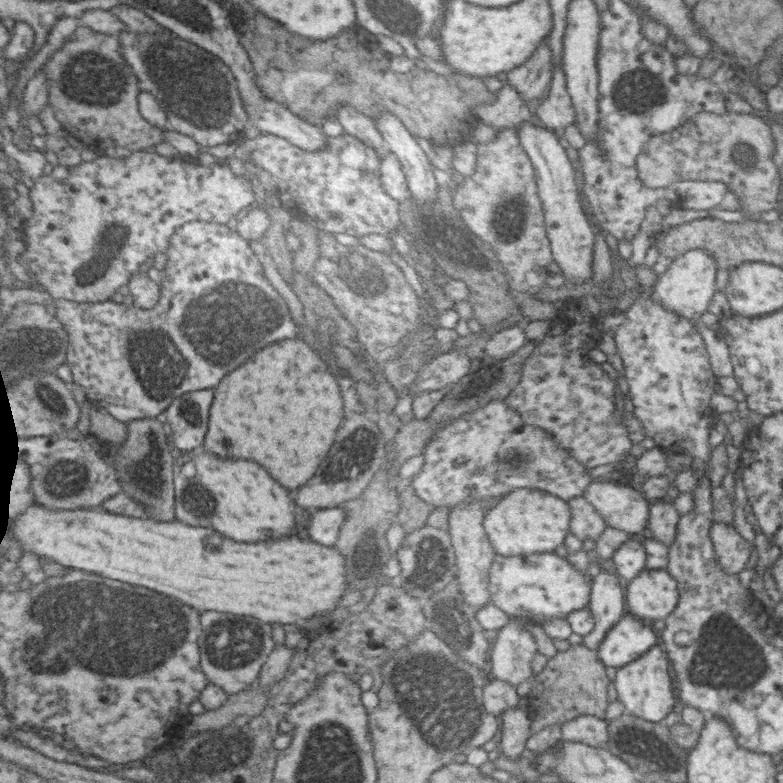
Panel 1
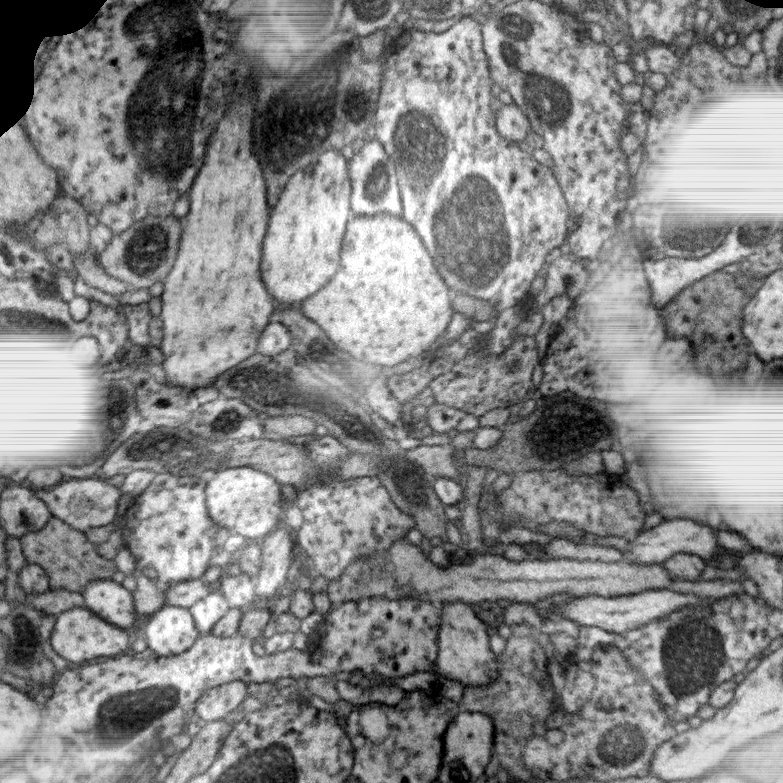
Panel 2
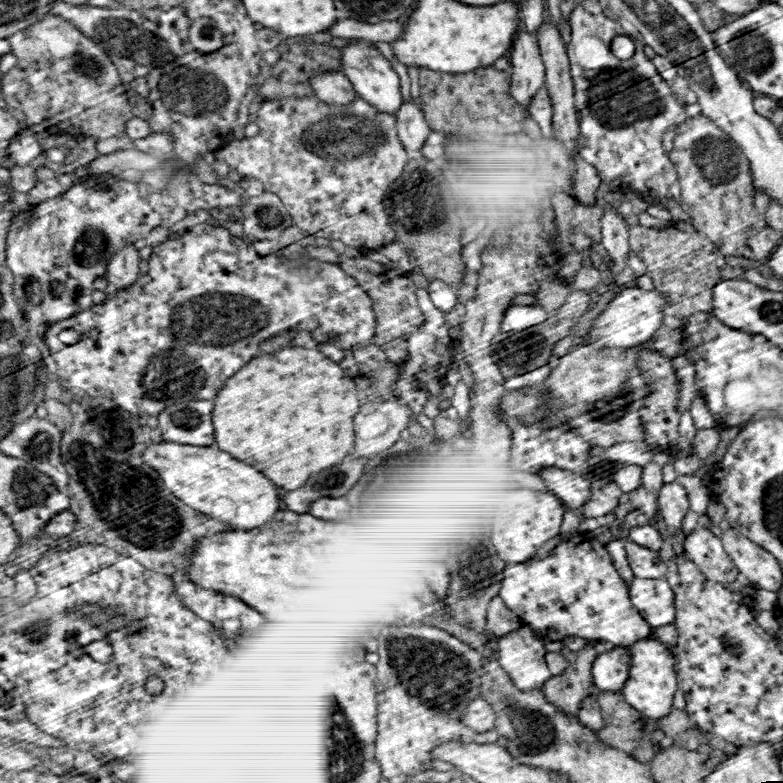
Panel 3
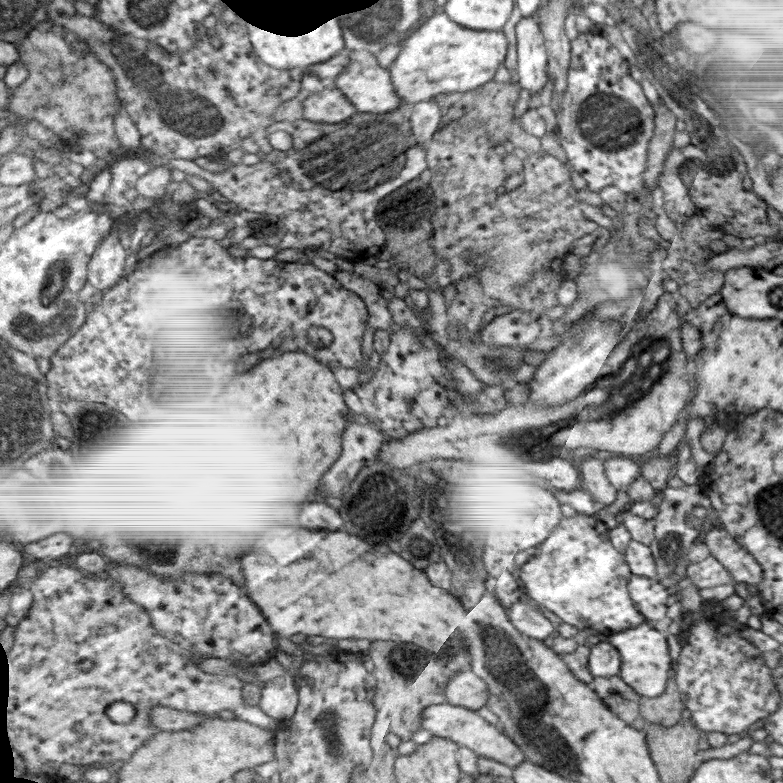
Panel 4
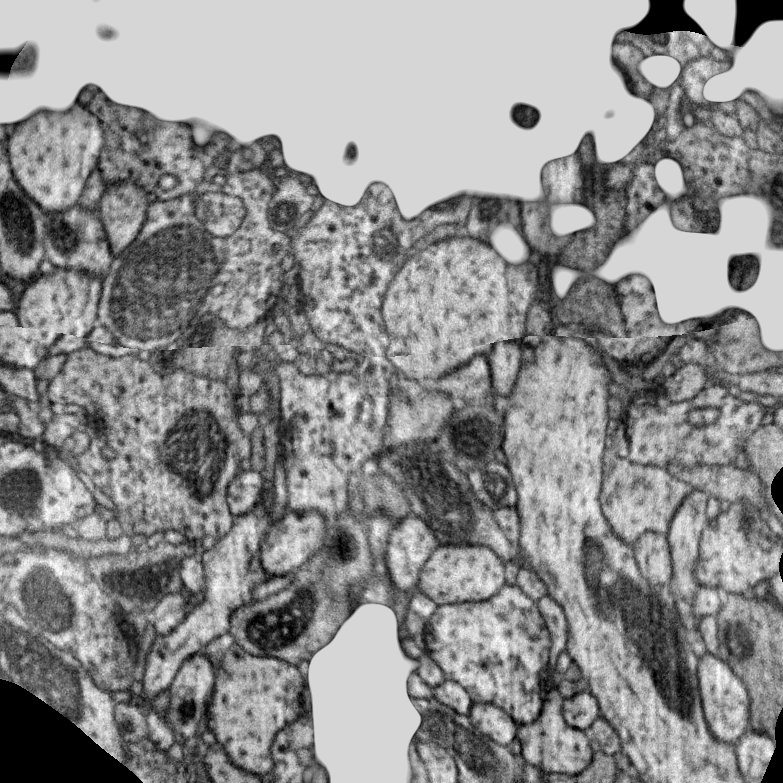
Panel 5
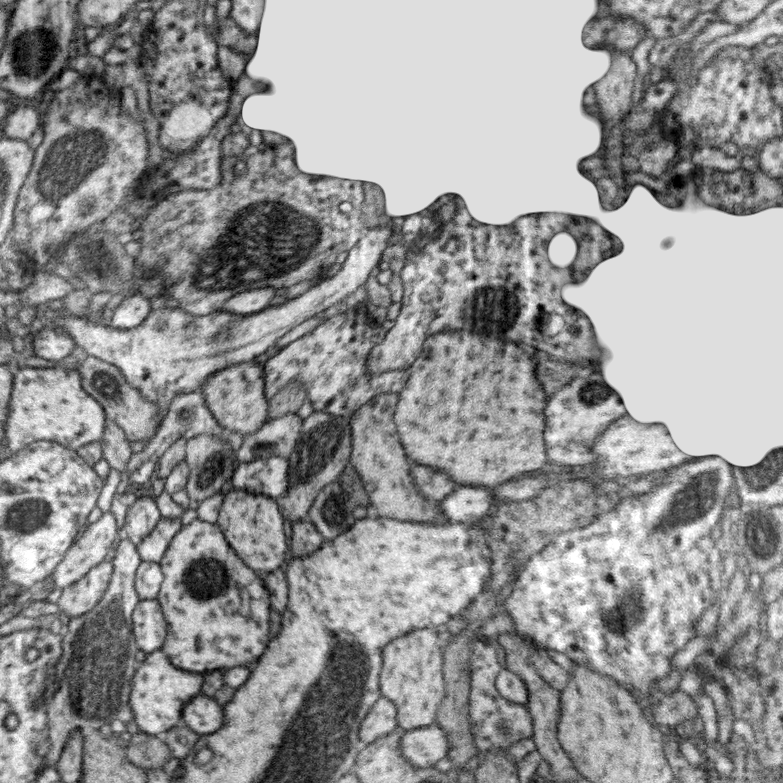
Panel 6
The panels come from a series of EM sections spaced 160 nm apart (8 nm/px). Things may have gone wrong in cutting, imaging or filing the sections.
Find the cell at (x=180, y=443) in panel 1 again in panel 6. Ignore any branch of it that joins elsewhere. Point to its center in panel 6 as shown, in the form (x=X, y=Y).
(x=587, y=403)

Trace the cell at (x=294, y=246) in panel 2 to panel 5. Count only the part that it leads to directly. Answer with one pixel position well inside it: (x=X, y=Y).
(x=548, y=175)

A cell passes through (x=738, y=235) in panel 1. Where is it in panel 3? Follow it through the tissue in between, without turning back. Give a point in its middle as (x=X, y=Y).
(x=684, y=265)

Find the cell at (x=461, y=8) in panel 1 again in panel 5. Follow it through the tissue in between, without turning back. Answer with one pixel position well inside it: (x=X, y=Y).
(x=56, y=315)

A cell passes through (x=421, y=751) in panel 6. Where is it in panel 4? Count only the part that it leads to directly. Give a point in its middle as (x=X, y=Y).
(x=466, y=726)

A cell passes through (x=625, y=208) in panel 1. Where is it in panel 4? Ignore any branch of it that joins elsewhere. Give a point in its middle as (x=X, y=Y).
(x=609, y=120)

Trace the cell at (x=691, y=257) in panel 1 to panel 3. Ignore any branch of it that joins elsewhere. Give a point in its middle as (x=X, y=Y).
(x=633, y=318)

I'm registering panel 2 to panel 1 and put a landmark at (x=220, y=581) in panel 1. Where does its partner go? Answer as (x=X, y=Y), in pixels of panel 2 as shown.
(x=215, y=233)

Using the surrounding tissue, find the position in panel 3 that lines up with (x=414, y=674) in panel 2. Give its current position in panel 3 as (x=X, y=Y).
(x=683, y=356)

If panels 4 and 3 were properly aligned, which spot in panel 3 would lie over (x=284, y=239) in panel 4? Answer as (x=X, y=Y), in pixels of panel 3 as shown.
(x=293, y=229)

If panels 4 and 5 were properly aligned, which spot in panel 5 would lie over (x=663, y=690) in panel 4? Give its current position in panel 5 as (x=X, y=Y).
(x=576, y=778)

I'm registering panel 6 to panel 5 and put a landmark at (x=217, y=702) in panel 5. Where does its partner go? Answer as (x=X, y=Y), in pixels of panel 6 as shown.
(x=31, y=373)

